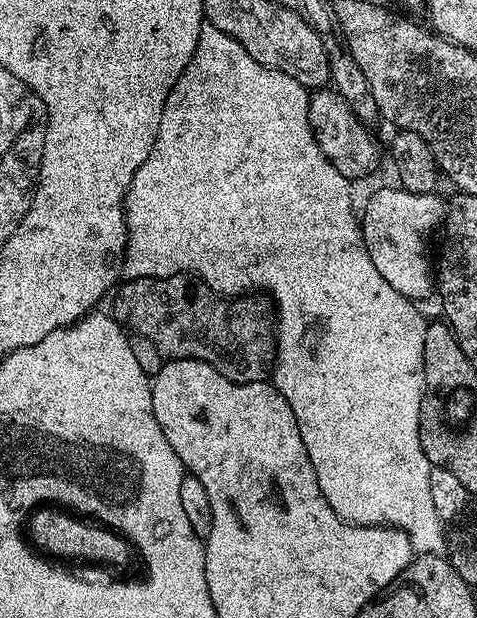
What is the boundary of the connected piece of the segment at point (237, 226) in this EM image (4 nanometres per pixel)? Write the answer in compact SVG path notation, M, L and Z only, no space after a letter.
M203 25L198 37L198 43L194 48L194 55L176 80L168 100L162 106L160 124L154 137L154 147L148 156L148 160L144 160L144 164L140 164L140 168L136 168L136 174L132 176L132 182L126 192L124 203L126 212L126 249L120 263L120 274L123 279L129 280L132 278L166 278L169 274L187 273L191 276L197 276L218 296L232 296L237 292L265 292L269 295L276 303L276 341L278 343L276 365L272 371L272 385L280 392L280 396L284 396L284 400L288 400L288 408L292 408L292 416L296 416L298 427L300 428L300 440L304 440L304 448L308 448L308 460L312 460L312 468L316 472L320 492L324 492L324 500L328 500L328 504L332 504L332 512L336 512L343 522L351 522L353 526L392 526L403 530L414 546L415 555L442 554L448 546L448 534L447 531L442 531L445 530L444 523L440 520L440 516L436 516L436 508L432 501L430 485L428 485L431 464L420 444L420 400L422 399L422 389L424 388L424 332L428 322L427 319L422 319L421 312L414 307L417 305L411 299L402 296L396 288L392 288L392 284L388 284L388 280L384 280L384 276L380 276L380 272L376 272L376 264L372 264L372 256L368 256L368 248L362 239L362 227L356 224L356 210L354 214L353 208L350 207L350 190L346 187L349 186L348 179L324 156L321 148L314 145L314 133L306 121L309 107L310 100L307 91L300 88L297 82L293 82L292 76L281 74L279 70L273 70L256 60L252 60L252 56L248 56L248 52L243 46L236 40L232 40L232 36L220 32L220 28L215 26Z

